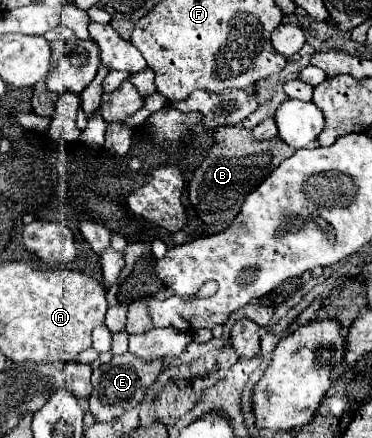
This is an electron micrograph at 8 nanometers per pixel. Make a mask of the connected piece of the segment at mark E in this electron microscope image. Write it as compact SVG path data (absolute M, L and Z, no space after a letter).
M121 354L115 356L109 364L101 364L99 368L93 370L93 394L89 396L89 412L95 416L99 422L109 422L117 416L121 416L125 410L135 408L145 394L145 388L149 388L157 376L163 372L165 362L155 360L155 362L141 362L135 354Z

